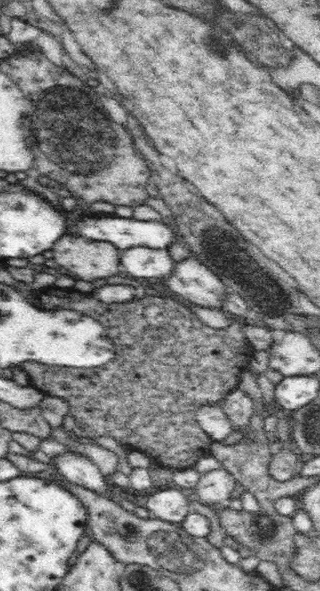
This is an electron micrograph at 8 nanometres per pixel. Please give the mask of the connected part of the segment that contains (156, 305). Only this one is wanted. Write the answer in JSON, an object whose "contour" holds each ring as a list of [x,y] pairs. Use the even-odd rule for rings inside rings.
{"contour":[[[47,288],[41,292],[41,302],[53,312],[75,310],[91,316],[107,326],[107,338],[115,344],[115,358],[111,358],[103,370],[59,368],[41,362],[21,364],[33,388],[69,402],[75,418],[71,434],[77,440],[91,442],[97,436],[111,436],[131,452],[145,452],[151,456],[155,466],[171,470],[193,468],[195,462],[209,452],[211,440],[197,424],[197,412],[203,406],[221,404],[241,382],[241,372],[255,352],[241,324],[231,318],[227,330],[213,330],[201,324],[199,316],[185,304],[159,296],[147,296],[125,304],[95,304],[95,298],[89,294],[69,292],[67,298],[65,288]],[[139,392],[157,394],[145,394],[145,398],[139,400]]]}

